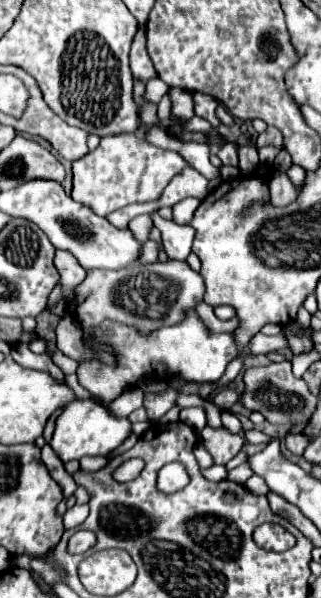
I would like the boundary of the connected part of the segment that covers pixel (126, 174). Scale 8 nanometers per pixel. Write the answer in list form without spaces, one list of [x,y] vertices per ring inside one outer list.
[[[138,125],[134,133],[106,135],[100,139],[100,145],[94,151],[88,151],[84,157],[72,161],[72,199],[88,205],[96,215],[102,217],[128,203],[156,201],[172,177],[188,165],[178,153],[158,149],[146,141],[146,135],[152,127],[154,125]]]

